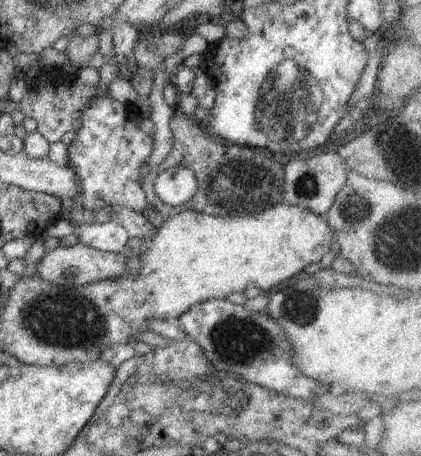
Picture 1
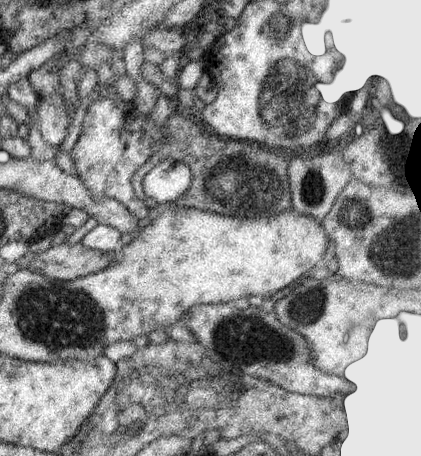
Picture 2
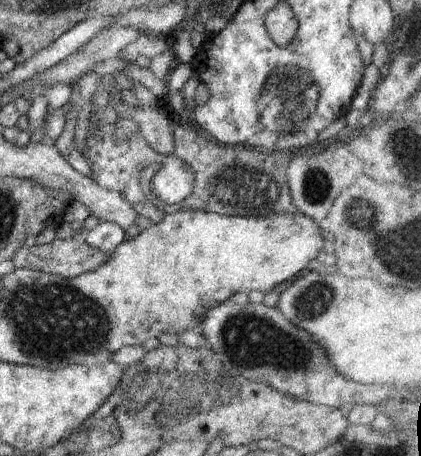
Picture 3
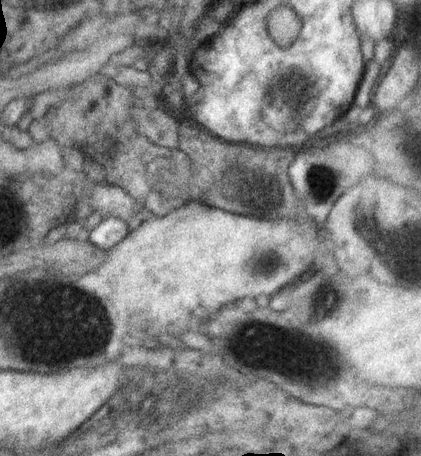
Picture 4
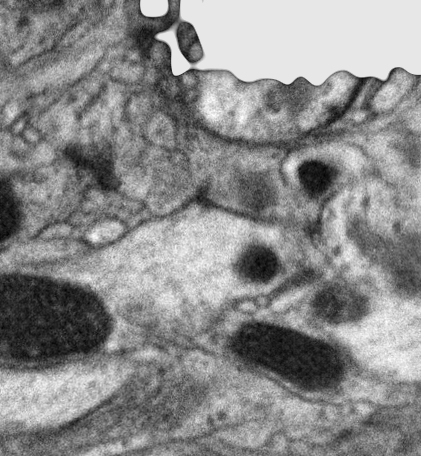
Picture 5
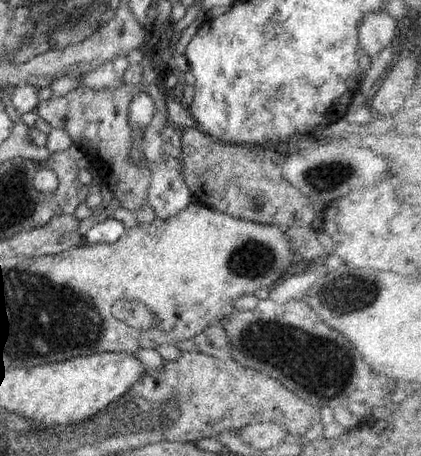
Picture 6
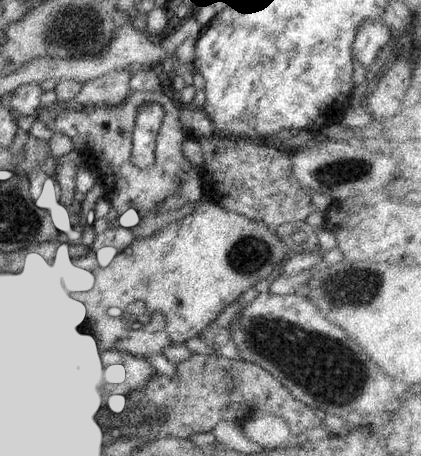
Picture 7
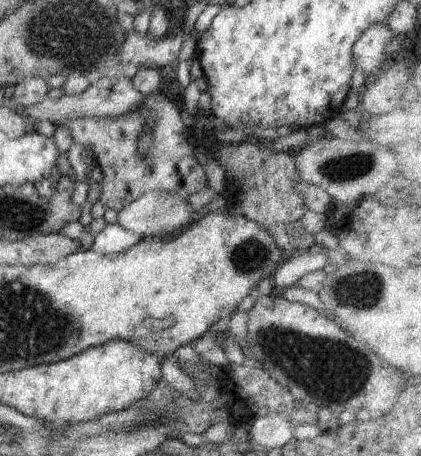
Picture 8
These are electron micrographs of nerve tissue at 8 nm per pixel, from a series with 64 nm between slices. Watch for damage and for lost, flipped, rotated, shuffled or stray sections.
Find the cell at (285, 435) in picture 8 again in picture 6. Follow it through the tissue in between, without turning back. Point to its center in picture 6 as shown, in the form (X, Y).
(261, 437)

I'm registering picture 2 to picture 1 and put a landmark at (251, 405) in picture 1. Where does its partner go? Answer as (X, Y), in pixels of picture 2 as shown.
(249, 397)

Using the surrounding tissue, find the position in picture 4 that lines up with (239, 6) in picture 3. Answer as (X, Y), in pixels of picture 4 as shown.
(240, 11)

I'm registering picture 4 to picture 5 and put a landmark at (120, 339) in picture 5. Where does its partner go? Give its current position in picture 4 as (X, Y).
(119, 343)

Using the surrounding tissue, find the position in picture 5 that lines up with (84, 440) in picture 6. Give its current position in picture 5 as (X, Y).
(72, 443)

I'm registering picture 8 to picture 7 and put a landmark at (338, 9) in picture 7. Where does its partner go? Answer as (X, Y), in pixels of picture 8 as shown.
(341, 10)

